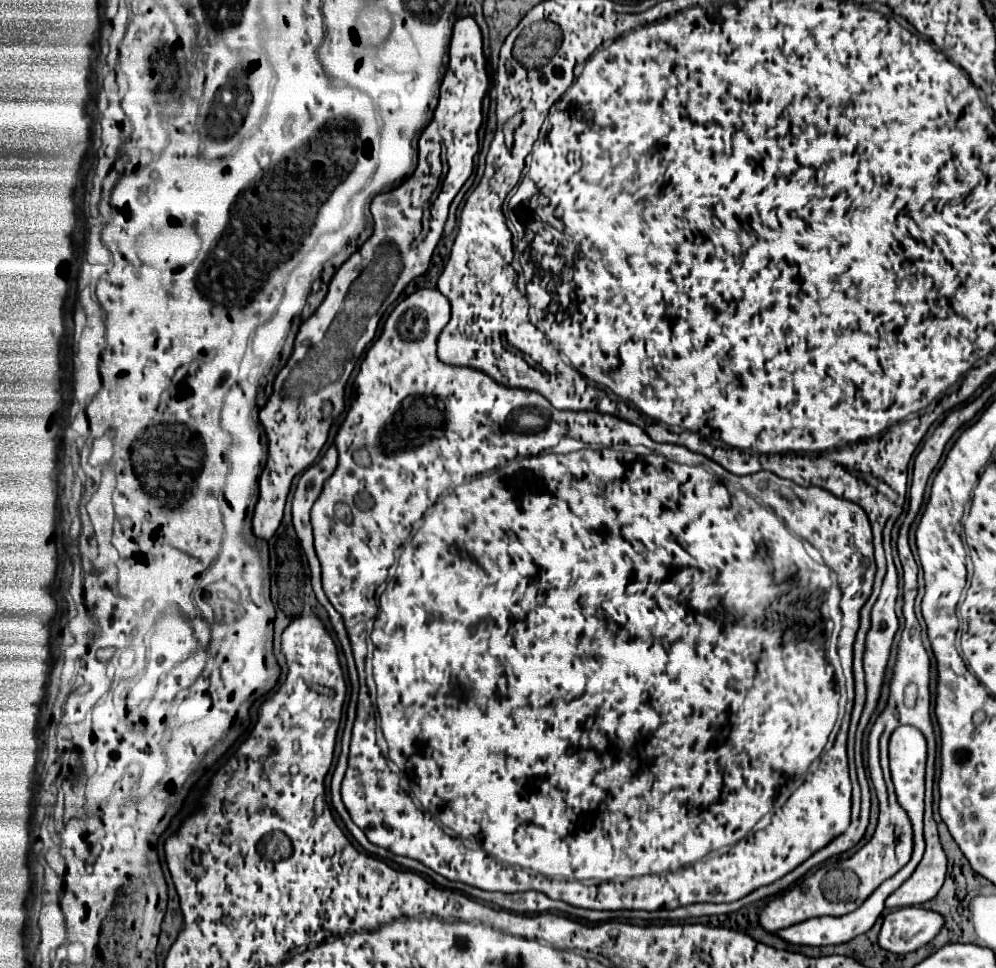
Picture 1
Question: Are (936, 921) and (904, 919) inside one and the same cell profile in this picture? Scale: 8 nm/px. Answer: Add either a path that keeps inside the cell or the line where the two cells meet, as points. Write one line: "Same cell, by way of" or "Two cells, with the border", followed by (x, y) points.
Same cell, by way of (919, 924)

